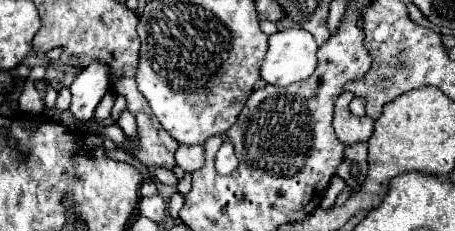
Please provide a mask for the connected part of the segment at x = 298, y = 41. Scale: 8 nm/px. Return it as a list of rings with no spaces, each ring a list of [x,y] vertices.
[[[287,28],[269,36],[269,52],[261,64],[267,84],[289,86],[309,78],[317,68],[317,42],[303,28]]]

